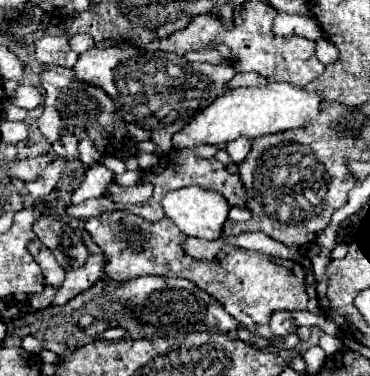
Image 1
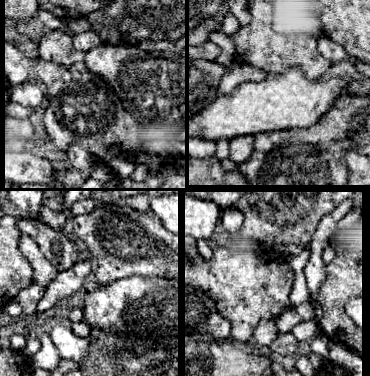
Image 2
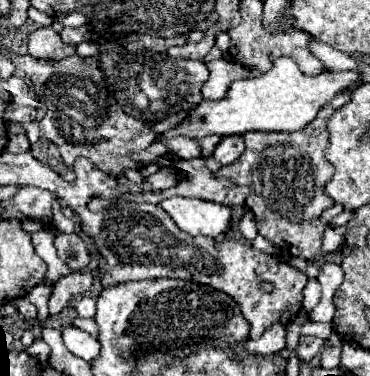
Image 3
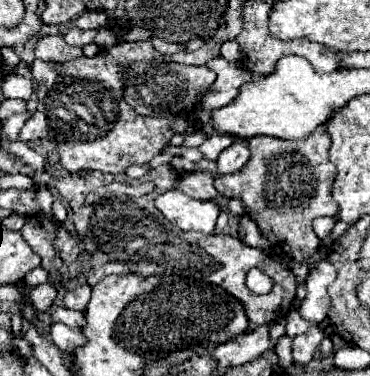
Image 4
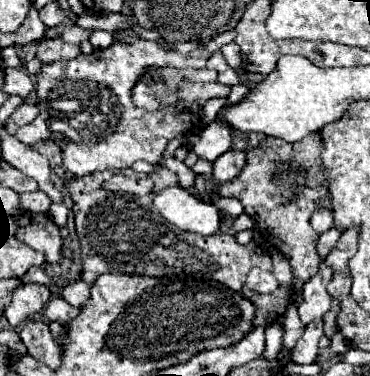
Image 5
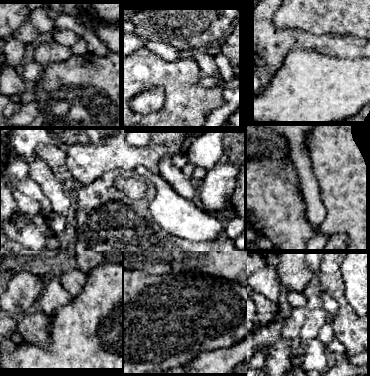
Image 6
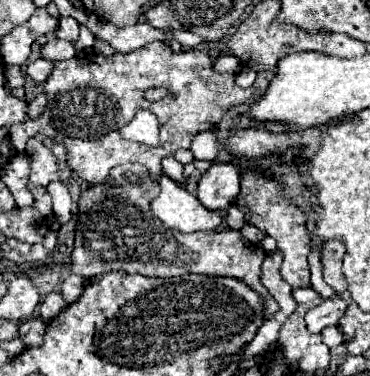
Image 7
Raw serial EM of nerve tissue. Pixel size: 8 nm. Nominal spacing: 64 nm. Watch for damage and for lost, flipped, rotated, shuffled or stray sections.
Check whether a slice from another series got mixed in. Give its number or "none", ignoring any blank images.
none

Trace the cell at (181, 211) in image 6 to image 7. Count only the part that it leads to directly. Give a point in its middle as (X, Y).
(177, 208)

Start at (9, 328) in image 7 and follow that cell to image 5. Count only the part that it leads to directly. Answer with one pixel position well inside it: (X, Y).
(10, 338)

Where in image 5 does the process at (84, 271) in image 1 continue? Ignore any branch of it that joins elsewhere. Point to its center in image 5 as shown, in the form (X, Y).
(28, 299)

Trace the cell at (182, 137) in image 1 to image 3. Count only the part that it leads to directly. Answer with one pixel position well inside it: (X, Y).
(284, 100)

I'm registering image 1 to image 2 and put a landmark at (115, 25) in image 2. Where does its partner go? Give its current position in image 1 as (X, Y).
(110, 25)

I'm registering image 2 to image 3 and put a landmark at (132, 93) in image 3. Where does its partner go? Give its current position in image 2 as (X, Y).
(144, 97)

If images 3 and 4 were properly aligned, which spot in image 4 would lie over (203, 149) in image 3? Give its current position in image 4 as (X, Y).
(210, 153)

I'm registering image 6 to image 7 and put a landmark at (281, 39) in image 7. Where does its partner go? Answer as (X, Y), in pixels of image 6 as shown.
(288, 34)

